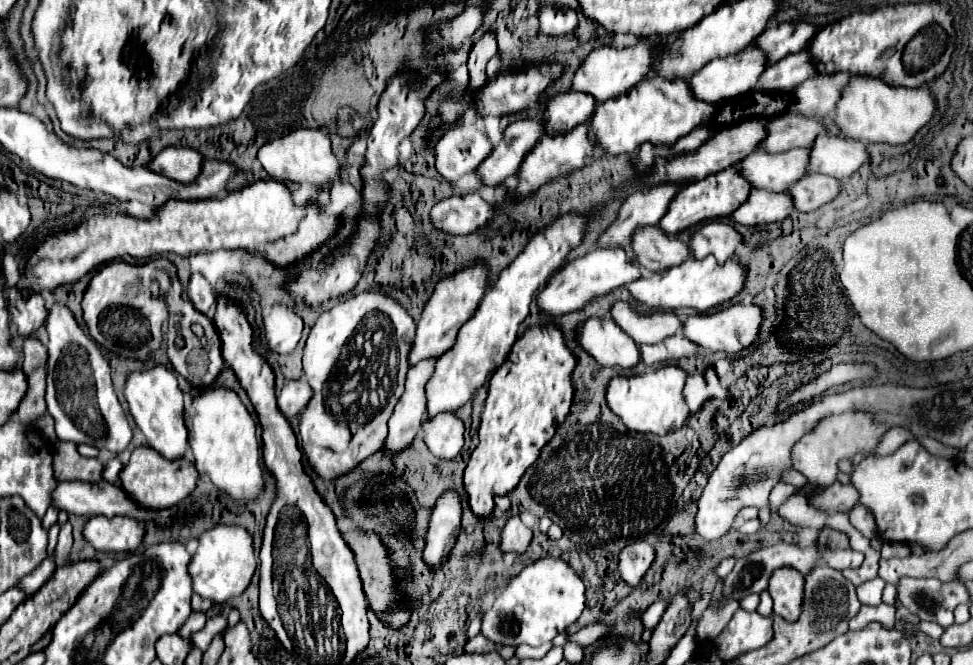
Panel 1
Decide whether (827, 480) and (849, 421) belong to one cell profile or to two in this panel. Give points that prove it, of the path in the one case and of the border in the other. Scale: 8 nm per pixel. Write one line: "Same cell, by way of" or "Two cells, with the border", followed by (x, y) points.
Same cell, by way of (836, 450)

